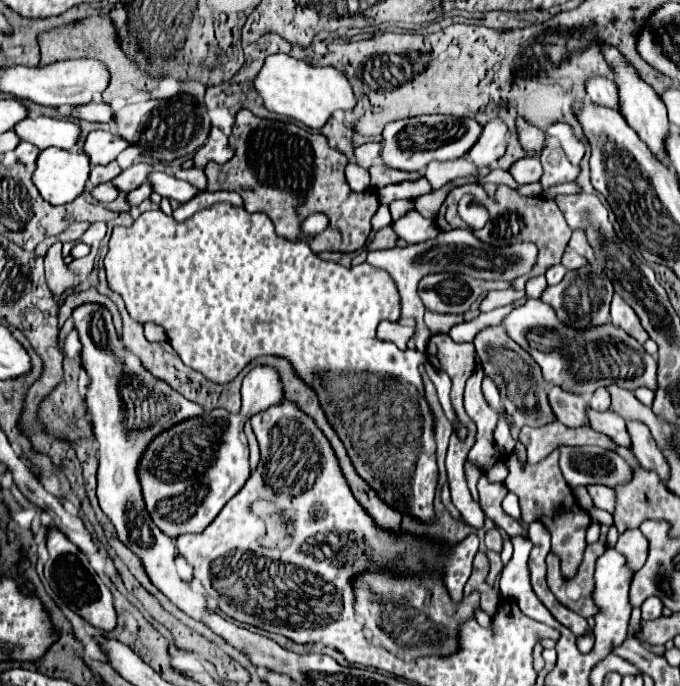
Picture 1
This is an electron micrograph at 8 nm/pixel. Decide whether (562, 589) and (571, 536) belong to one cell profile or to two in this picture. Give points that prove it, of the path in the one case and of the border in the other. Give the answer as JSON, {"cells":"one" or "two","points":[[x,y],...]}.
{"cells":"two","points":[[551,553],[554,553],[560,559],[562,576],[565,579],[572,579],[575,578],[576,574],[578,573],[587,545]]}

